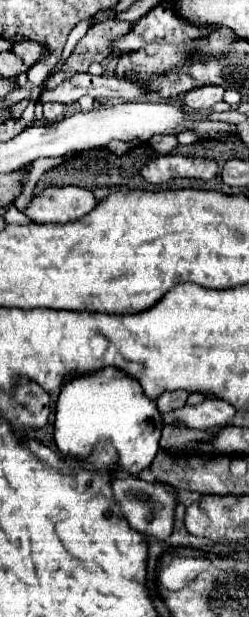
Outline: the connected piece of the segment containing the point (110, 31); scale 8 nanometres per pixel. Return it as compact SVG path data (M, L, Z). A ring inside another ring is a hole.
M105 20L105 22L93 24L87 30L87 34L77 42L75 50L71 52L67 62L61 66L61 70L57 70L45 82L45 90L51 90L51 88L59 86L63 80L67 80L75 74L87 72L91 62L107 60L111 56L111 44L129 34L129 30L131 30L131 24L121 22L121 20Z

